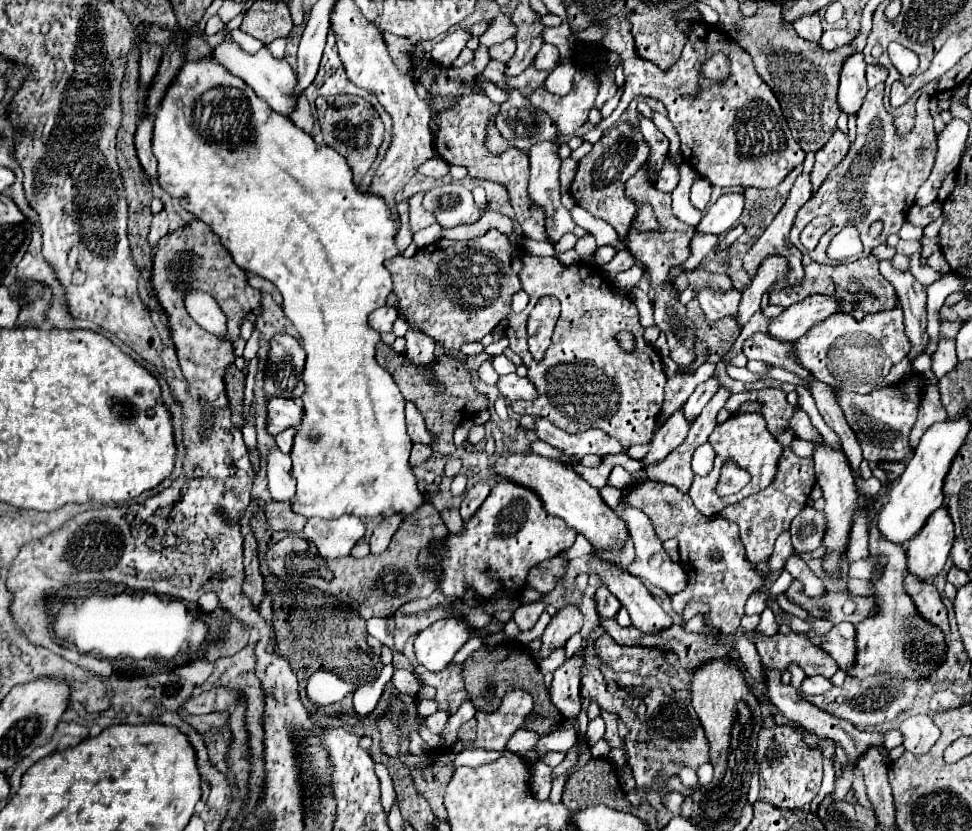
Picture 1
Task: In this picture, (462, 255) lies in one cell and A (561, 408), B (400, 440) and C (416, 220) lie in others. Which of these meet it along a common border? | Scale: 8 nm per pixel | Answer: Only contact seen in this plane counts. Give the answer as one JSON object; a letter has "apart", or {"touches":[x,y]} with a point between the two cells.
{"A":{"touches":[519,270]},"B":{"touches":[389,271]},"C":"apart"}

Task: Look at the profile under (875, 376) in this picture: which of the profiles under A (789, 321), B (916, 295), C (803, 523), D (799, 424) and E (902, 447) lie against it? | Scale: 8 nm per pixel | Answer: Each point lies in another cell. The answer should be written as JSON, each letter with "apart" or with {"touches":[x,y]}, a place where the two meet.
{"A":{"touches":[814,324]},"B":{"touches":[904,329]},"C":"apart","D":"apart","E":{"touches":[857,392]}}

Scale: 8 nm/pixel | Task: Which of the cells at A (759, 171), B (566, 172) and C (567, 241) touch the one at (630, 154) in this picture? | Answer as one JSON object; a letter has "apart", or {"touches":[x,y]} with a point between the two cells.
{"A":{"touches":[605,132]},"B":{"touches":[573,176]},"C":"apart"}

